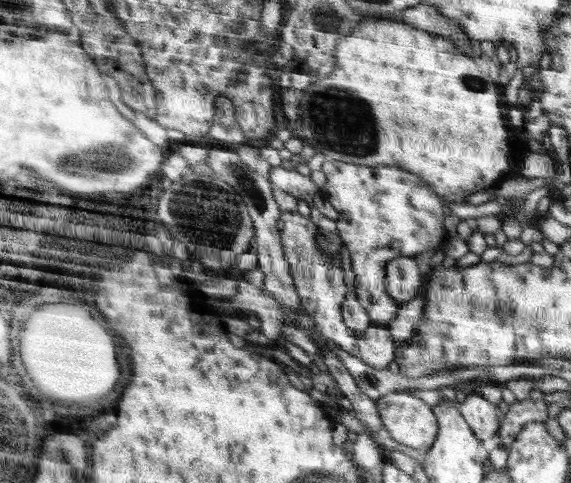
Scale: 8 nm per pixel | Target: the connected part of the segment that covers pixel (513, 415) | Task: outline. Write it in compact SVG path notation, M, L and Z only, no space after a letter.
M543 399L518 400L510 405L508 412L502 417L498 434L500 443L506 448L514 441L517 433L530 421L544 422L548 418L547 405Z

